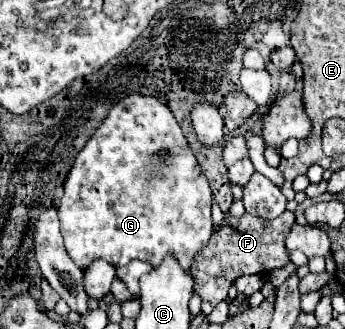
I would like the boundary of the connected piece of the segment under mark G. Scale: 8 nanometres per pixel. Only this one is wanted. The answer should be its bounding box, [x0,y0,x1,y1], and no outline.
[56,94,212,270]

